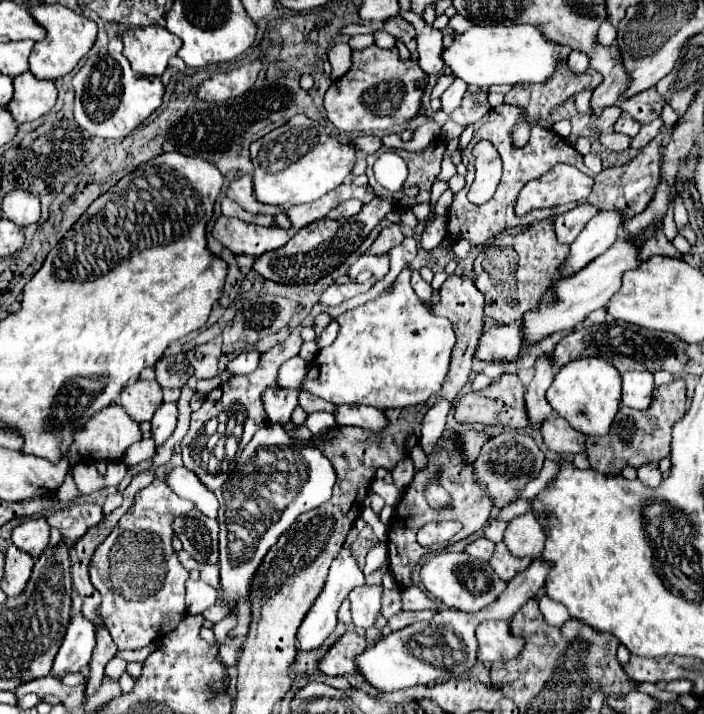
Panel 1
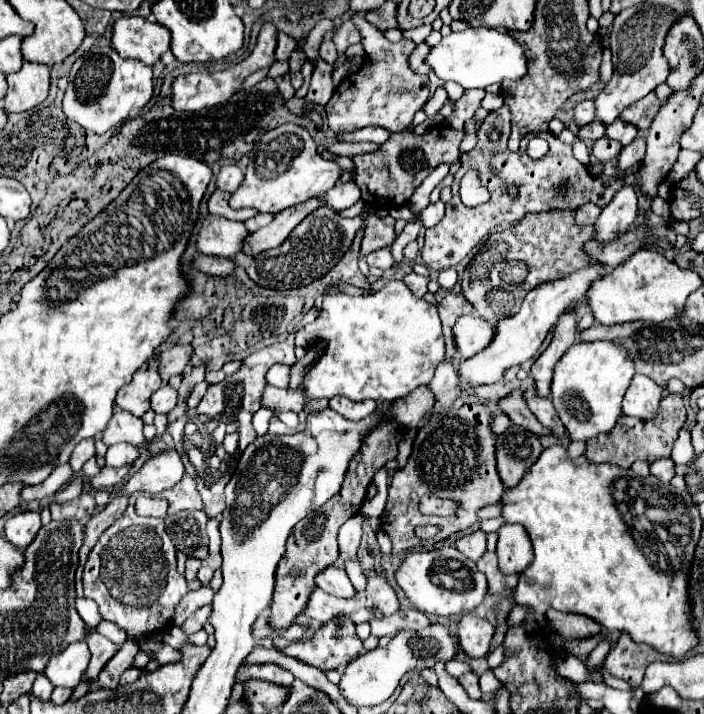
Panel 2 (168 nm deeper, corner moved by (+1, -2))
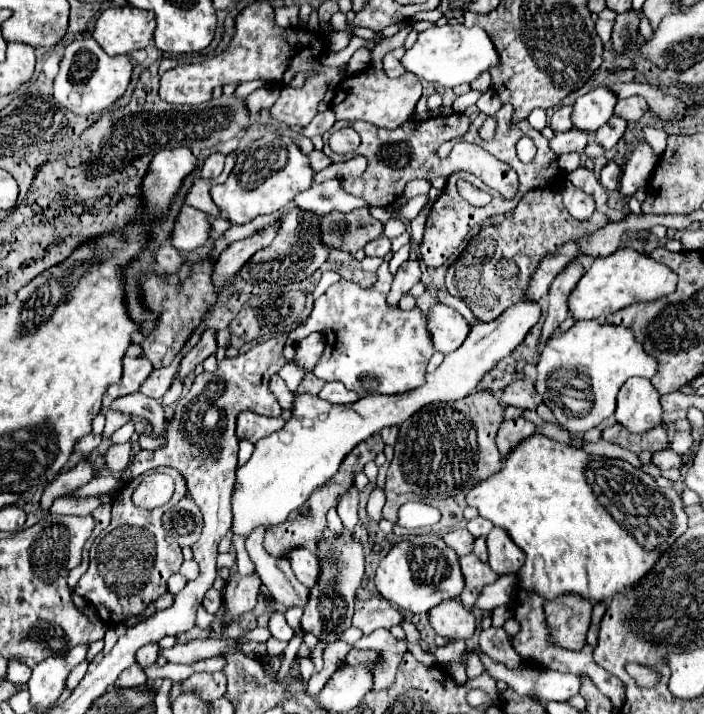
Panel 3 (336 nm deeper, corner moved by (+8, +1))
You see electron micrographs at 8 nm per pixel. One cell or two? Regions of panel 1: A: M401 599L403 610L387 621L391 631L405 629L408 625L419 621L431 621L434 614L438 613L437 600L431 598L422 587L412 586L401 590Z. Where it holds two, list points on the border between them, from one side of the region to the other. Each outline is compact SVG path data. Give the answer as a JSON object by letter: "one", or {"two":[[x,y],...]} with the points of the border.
{"A":{"two":[[402,610],[428,609],[435,613]]}}

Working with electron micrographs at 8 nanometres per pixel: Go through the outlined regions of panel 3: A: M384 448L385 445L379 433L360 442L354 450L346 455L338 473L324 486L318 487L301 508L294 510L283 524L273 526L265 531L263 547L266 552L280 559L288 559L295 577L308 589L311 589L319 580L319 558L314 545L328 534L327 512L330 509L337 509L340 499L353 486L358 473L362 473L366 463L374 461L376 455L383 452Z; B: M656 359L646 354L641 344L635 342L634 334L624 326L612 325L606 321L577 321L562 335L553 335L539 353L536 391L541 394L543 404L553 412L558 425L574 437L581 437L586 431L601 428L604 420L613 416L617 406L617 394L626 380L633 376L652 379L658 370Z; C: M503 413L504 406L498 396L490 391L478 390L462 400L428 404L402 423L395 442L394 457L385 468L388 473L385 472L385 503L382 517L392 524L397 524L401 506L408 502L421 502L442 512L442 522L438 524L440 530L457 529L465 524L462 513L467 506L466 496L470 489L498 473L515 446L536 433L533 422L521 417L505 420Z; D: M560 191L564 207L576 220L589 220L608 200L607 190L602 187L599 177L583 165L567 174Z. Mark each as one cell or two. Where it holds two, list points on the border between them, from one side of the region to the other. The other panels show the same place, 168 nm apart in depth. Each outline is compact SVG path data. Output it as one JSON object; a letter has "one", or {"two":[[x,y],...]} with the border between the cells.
{"A":{"two":[[313,545],[293,547],[287,553],[288,558]]},"B":"one","C":{"two":[[505,420],[498,426],[494,437],[495,446],[502,463]]},"D":{"two":[[566,179],[575,187],[585,191],[592,198],[594,205],[598,209]]}}

